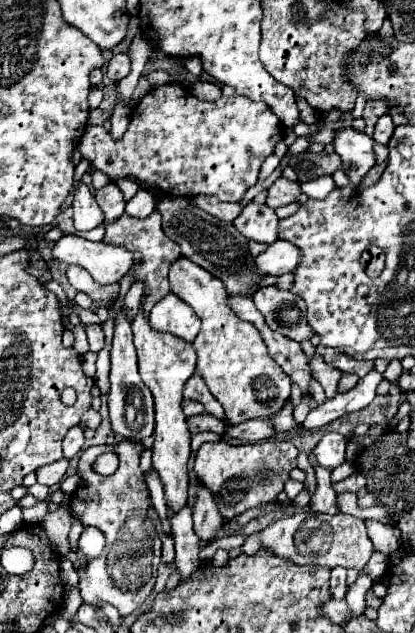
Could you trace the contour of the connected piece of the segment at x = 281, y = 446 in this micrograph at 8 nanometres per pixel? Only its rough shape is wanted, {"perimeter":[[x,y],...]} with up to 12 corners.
{"perimeter":[[205,442],[195,474],[223,518],[275,500],[297,448]]}

